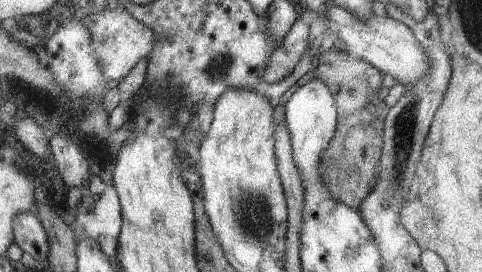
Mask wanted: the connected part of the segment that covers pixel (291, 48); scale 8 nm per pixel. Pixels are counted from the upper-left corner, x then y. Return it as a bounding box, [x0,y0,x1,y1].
[263,16,310,85]

